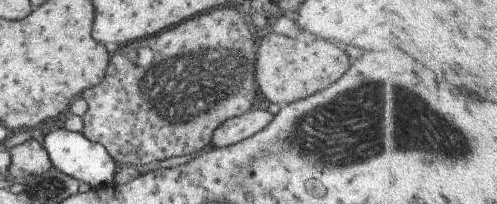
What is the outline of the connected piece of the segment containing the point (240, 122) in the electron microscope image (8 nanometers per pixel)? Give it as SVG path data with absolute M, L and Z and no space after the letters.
M251 106L244 114L227 118L219 124L211 134L208 148L221 149L251 137L261 131L270 118L272 116L267 111Z

